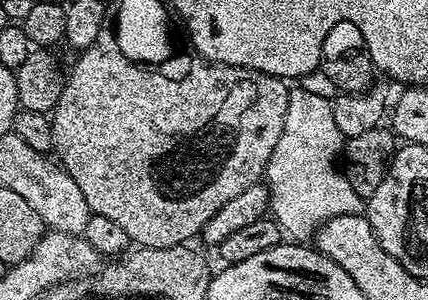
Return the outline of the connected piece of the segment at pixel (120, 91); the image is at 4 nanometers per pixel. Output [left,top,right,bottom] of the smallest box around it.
[50,47,291,250]

